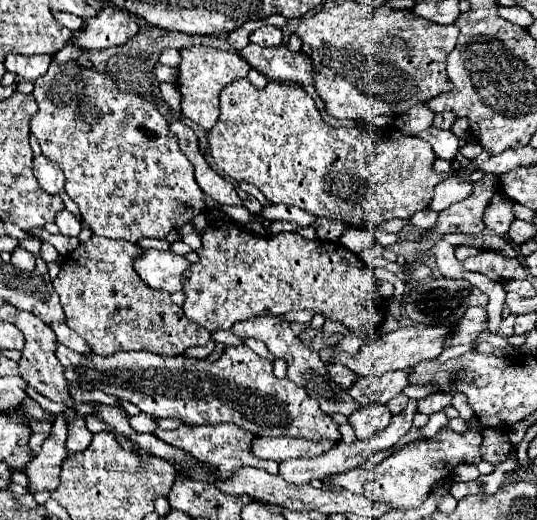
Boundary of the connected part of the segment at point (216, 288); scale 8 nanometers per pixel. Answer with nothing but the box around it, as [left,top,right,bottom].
[182,218,388,336]

